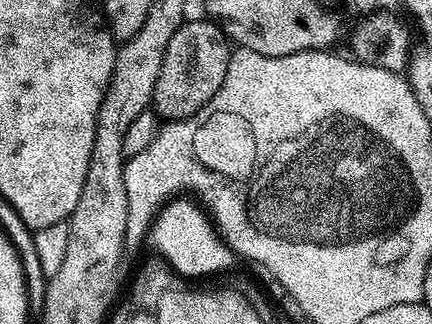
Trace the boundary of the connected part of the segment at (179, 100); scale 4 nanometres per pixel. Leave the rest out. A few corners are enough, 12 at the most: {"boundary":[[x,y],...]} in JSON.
{"boundary":[[185,20],[152,96],[185,121],[222,87],[230,52],[217,22]]}

